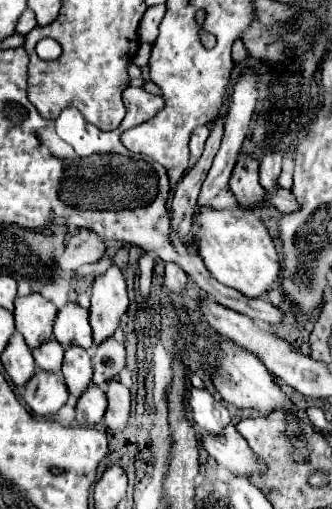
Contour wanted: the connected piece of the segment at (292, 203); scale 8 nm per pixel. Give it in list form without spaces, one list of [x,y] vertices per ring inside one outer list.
[[[277,189],[273,195],[267,195],[267,203],[277,207],[281,213],[299,211],[297,199],[293,199],[293,193],[289,189]]]

